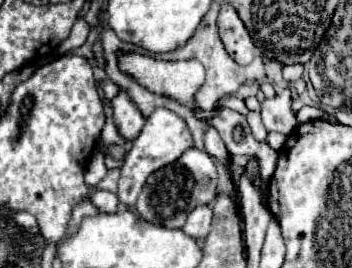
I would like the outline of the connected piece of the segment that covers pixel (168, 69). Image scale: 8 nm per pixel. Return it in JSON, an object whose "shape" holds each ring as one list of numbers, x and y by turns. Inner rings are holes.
{"shape":[[132,52,132,54,118,54,118,62,122,72,134,76,148,90,176,98,180,104,186,104,186,106,194,106,194,94,204,82,204,66,200,66,200,62,196,60,164,62,164,60,156,60,156,58,148,58,148,56]]}

